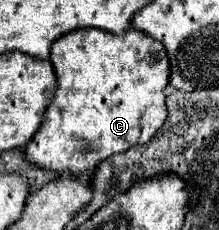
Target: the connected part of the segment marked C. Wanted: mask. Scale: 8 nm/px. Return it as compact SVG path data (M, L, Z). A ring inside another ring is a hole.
M78 28L74 32L68 32L66 36L60 36L52 44L50 62L52 62L56 78L58 78L58 90L54 94L52 104L48 106L48 110L44 114L40 130L34 134L34 138L30 140L30 144L24 150L28 162L32 162L32 164L36 164L40 168L46 168L46 170L56 170L56 172L68 170L72 174L86 174L86 172L92 172L108 156L112 156L116 152L126 152L134 144L146 144L158 132L158 128L162 128L162 124L166 120L166 94L164 94L164 88L168 86L168 78L170 78L170 60L168 60L168 52L166 52L164 44L158 42L158 40L154 40L152 36L146 36L144 32L138 32L136 28L128 28L120 36L114 36L112 32L102 32L100 28Z

